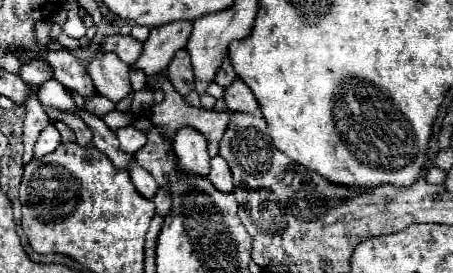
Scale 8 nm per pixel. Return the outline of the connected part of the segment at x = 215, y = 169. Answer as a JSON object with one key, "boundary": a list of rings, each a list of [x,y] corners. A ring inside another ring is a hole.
{"boundary":[[[216,155],[212,159],[212,169],[210,169],[210,175],[208,177],[210,177],[212,185],[218,191],[222,191],[222,193],[230,193],[234,189],[234,185],[232,185],[232,173],[230,173],[226,161],[222,161],[220,155]]]}

